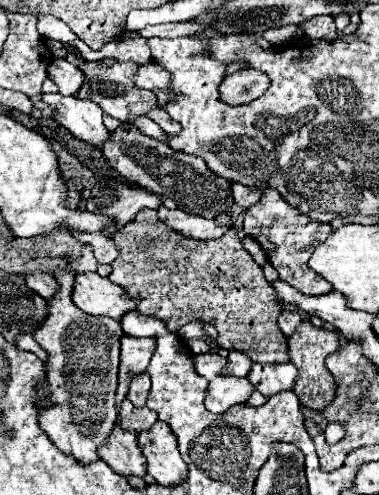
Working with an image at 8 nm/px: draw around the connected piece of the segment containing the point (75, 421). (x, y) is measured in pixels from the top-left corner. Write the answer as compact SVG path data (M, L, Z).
M53 272L59 282L59 292L49 302L49 312L43 324L33 332L36 342L49 352L49 362L45 366L47 380L51 386L51 404L41 408L41 428L49 436L49 440L67 456L73 456L81 464L97 462L97 450L105 440L109 440L115 424L117 424L117 408L115 408L115 390L117 390L117 368L119 368L119 340L123 336L121 324L109 316L89 316L81 312L71 300L71 286L75 284L73 272Z

